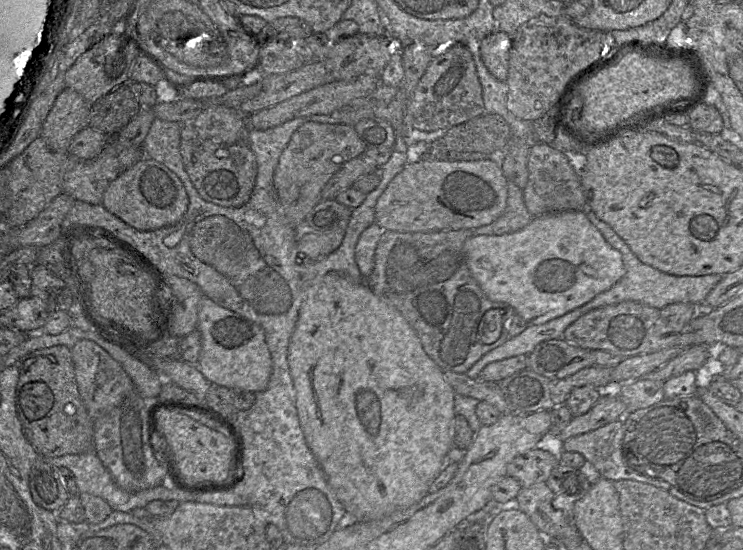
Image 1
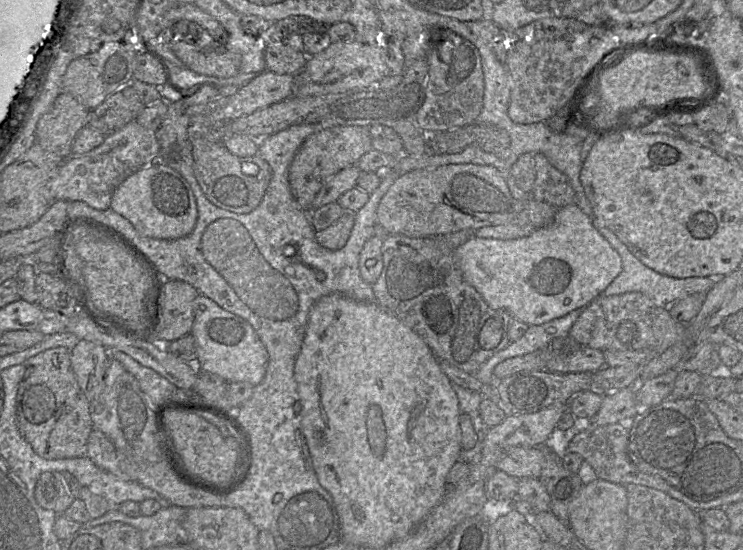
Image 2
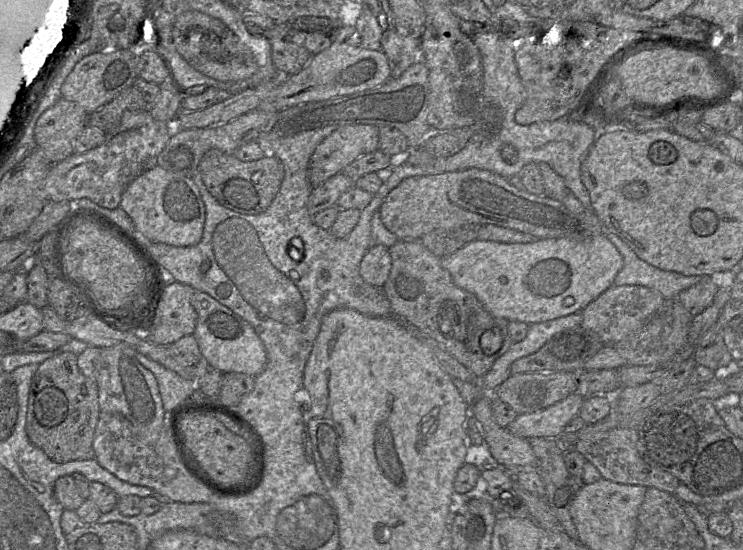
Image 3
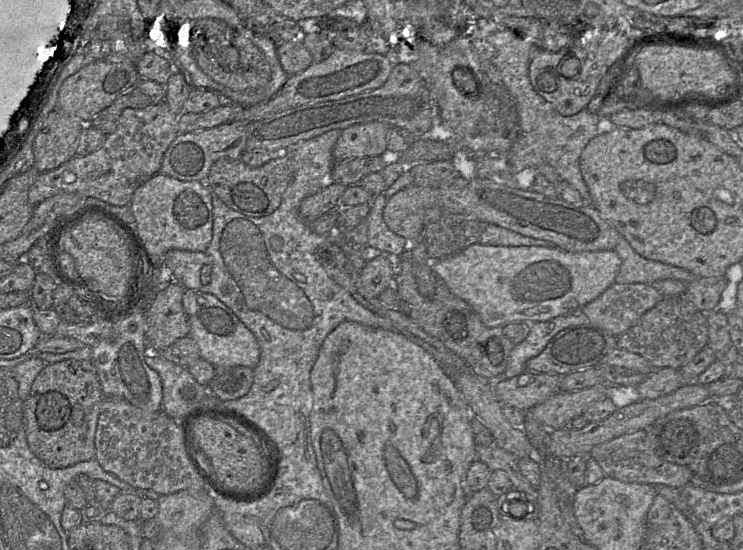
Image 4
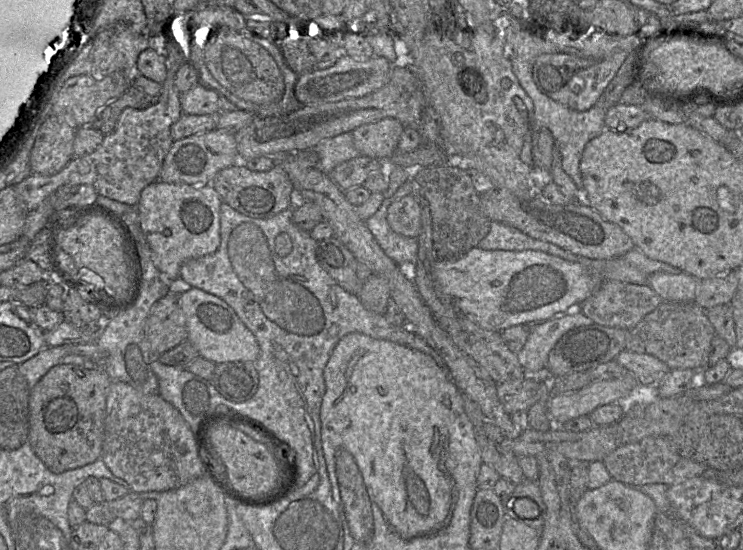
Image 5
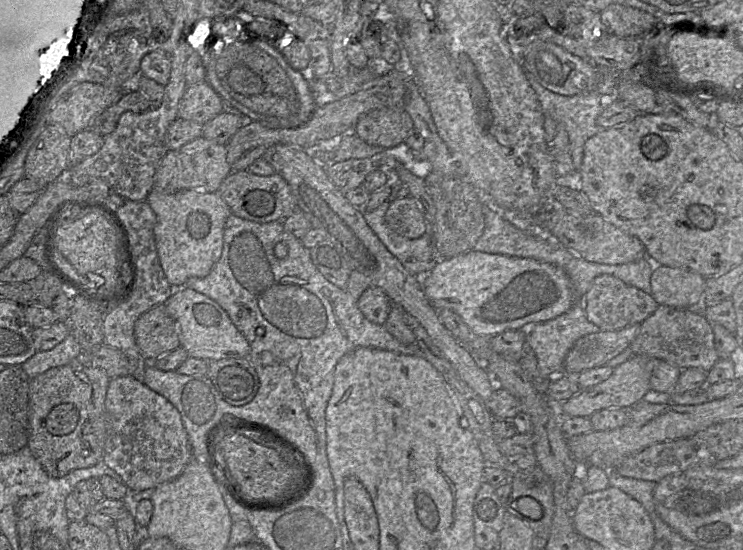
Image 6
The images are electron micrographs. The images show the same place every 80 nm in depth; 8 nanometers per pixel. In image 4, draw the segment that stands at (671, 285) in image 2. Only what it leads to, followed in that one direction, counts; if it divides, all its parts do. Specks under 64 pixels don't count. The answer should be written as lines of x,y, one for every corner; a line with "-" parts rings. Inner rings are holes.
620,238
615,251
621,259
615,283
651,285
659,280
672,279
689,284
696,278
684,269
643,258
633,250
624,238

